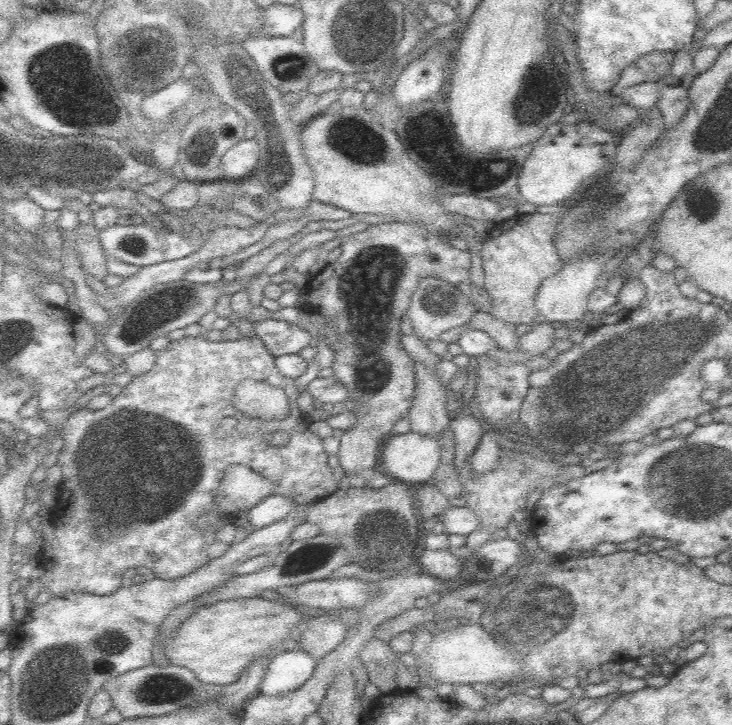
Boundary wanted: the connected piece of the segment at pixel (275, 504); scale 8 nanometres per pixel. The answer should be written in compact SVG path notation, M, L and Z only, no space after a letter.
M270 495L244 514L247 516L249 524L255 529L261 529L273 522L282 520L294 506L297 504L286 496Z

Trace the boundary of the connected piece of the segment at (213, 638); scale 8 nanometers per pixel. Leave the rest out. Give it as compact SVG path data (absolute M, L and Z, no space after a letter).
M230 598L198 607L174 634L170 634L164 653L172 664L190 668L204 684L215 687L234 683L234 680L242 674L242 670L246 670L248 664L256 661L256 658L260 659L266 652L270 653L281 641L286 641L290 629L300 620L300 614L288 604L264 600L264 598Z

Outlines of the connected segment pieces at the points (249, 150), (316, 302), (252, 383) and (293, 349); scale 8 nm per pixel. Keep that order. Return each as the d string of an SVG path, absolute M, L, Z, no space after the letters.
M253 139L239 140L234 146L231 146L221 158L221 172L224 178L228 180L236 180L236 178L244 178L259 162L259 144Z
M401 221L373 225L354 235L347 233L340 244L340 257L310 277L303 288L304 295L308 295L309 311L331 319L326 323L325 336L328 340L333 340L339 348L334 351L335 357L330 371L334 378L347 388L350 396L347 406L354 414L354 424L343 432L337 452L346 474L372 474L375 465L379 465L380 449L391 436L394 422L404 417L412 406L416 388L414 360L401 343L401 322L408 314L409 304L418 283L426 277L444 280L462 291L473 303L475 311L488 313L491 308L487 290L477 287L468 277L472 252L468 249L458 250L450 244L446 246L444 242L447 242L446 238L440 238L437 232L426 230L424 225Z
M244 380L236 388L234 406L254 418L284 418L290 408L289 396L284 388L272 386L265 380Z
M268 319L254 324L253 333L274 357L296 354L304 347L313 345L314 338L308 331L290 325L284 320Z

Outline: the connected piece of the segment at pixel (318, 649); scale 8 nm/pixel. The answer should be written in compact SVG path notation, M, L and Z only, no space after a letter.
M314 616L301 626L299 647L310 657L320 661L344 641L348 627L342 619L332 616Z

